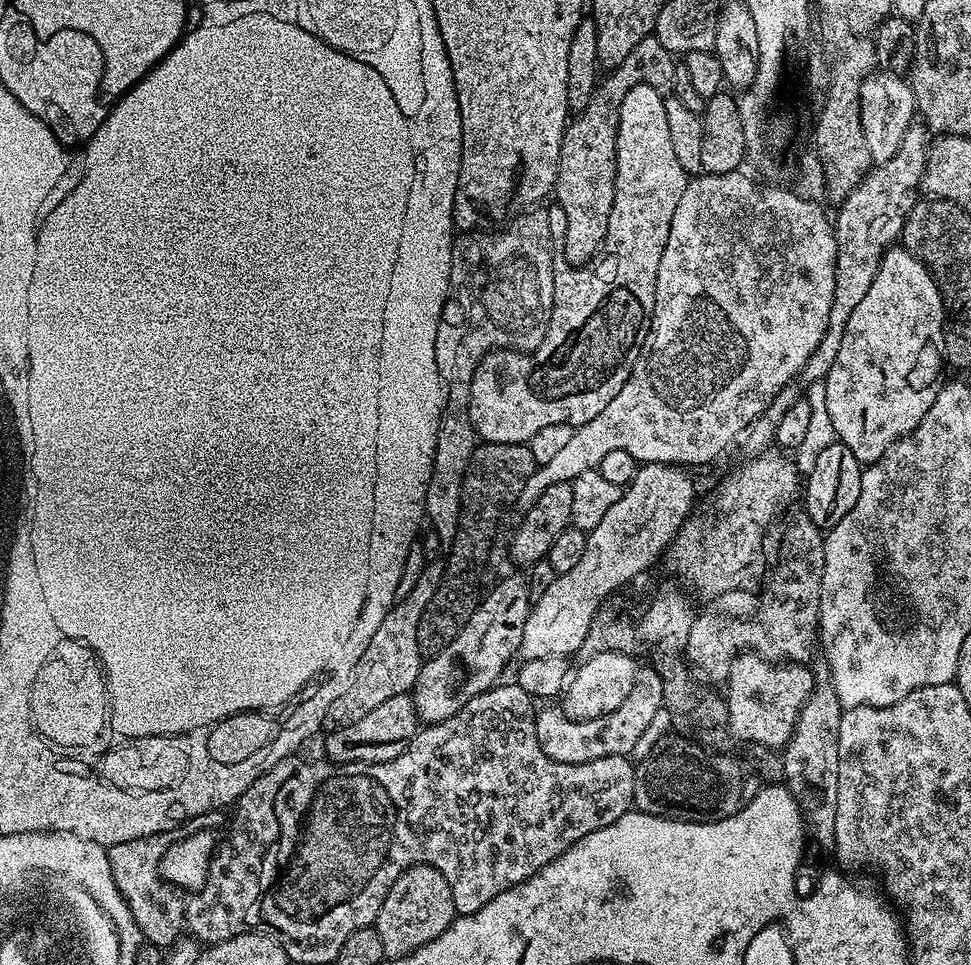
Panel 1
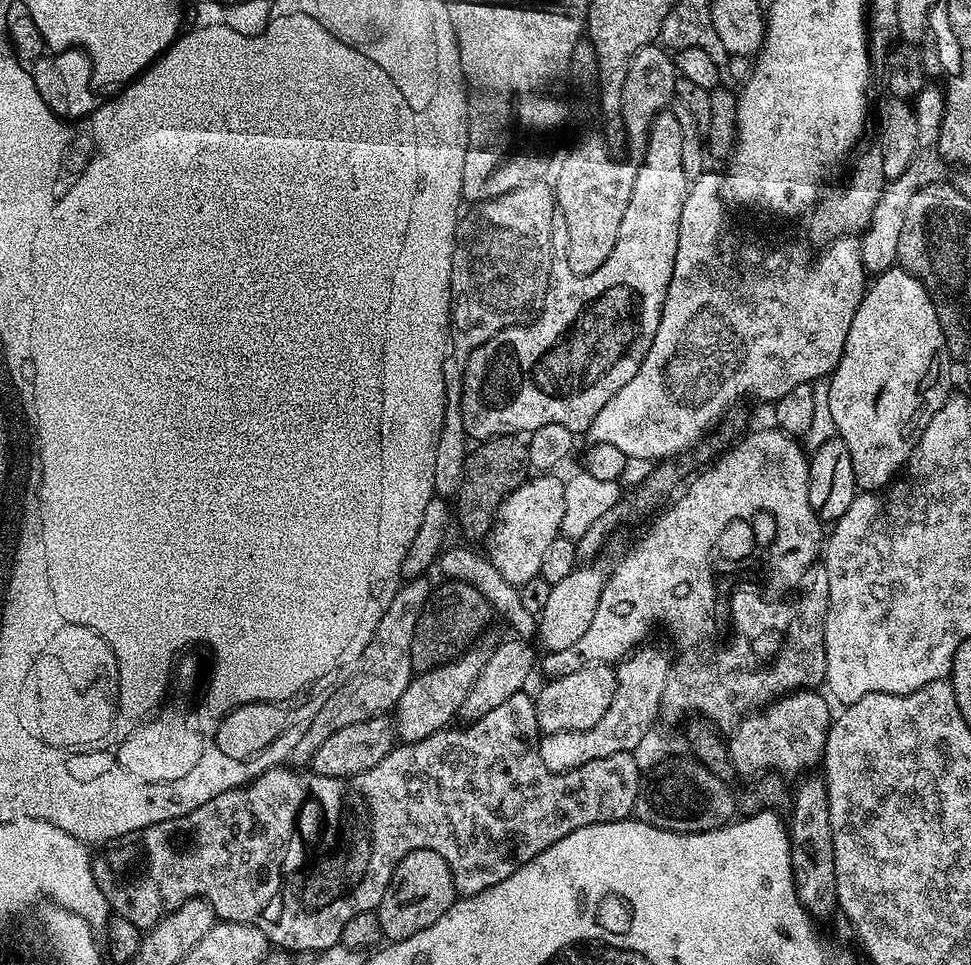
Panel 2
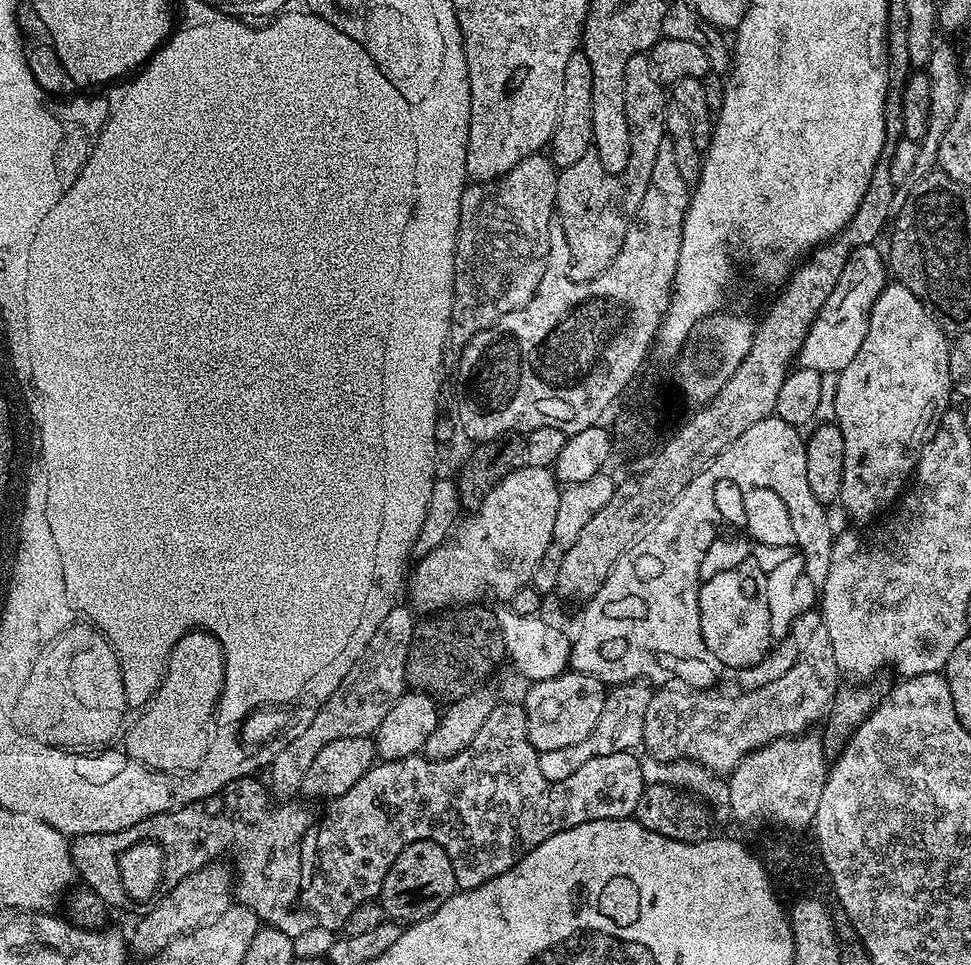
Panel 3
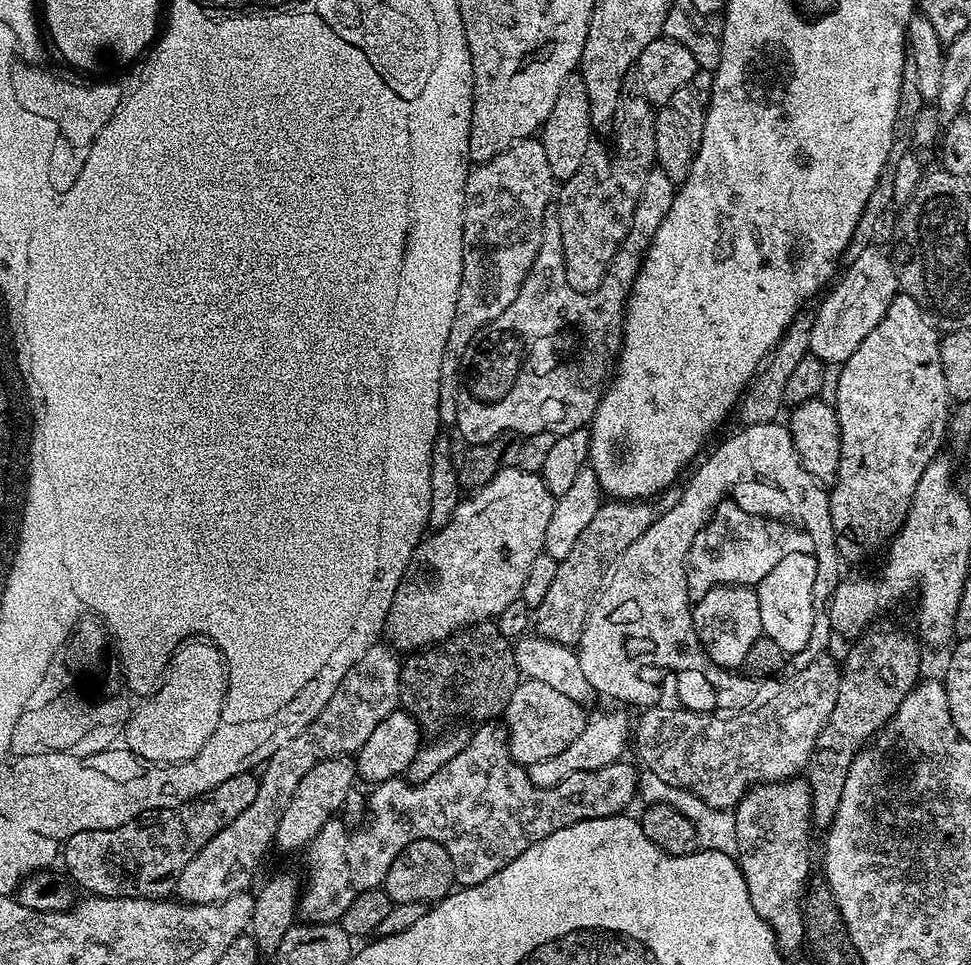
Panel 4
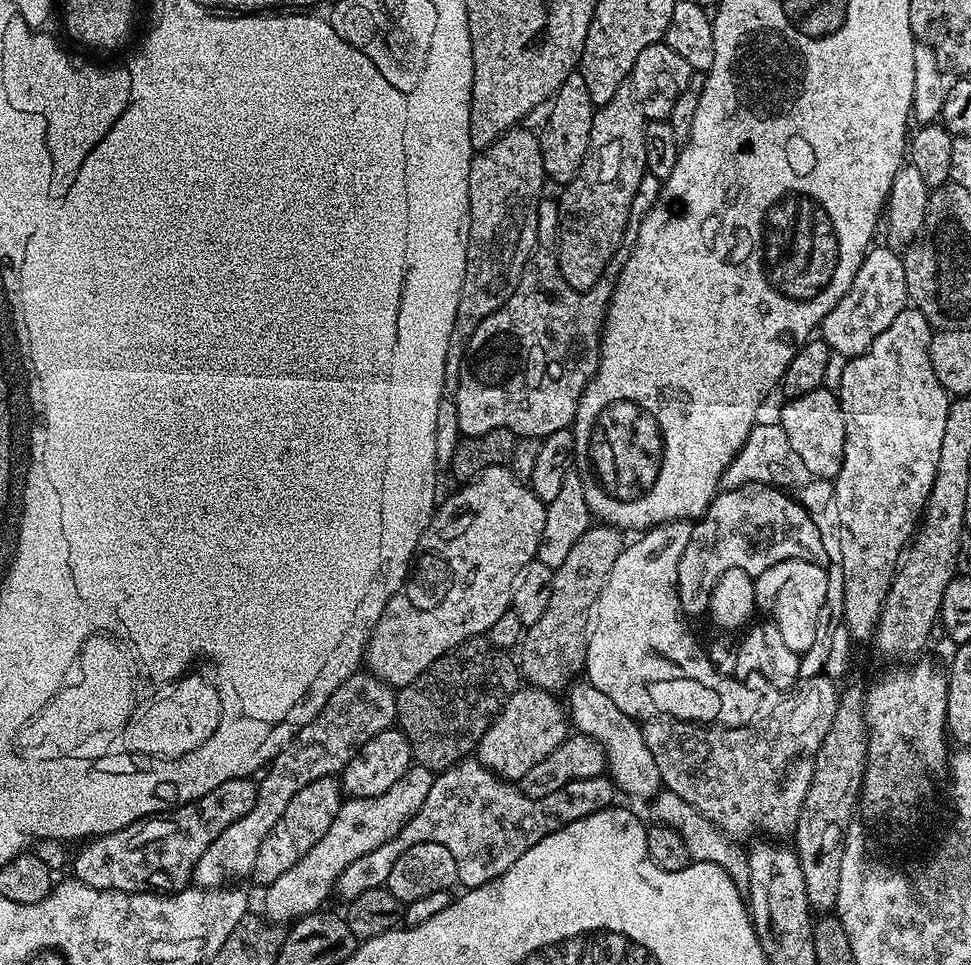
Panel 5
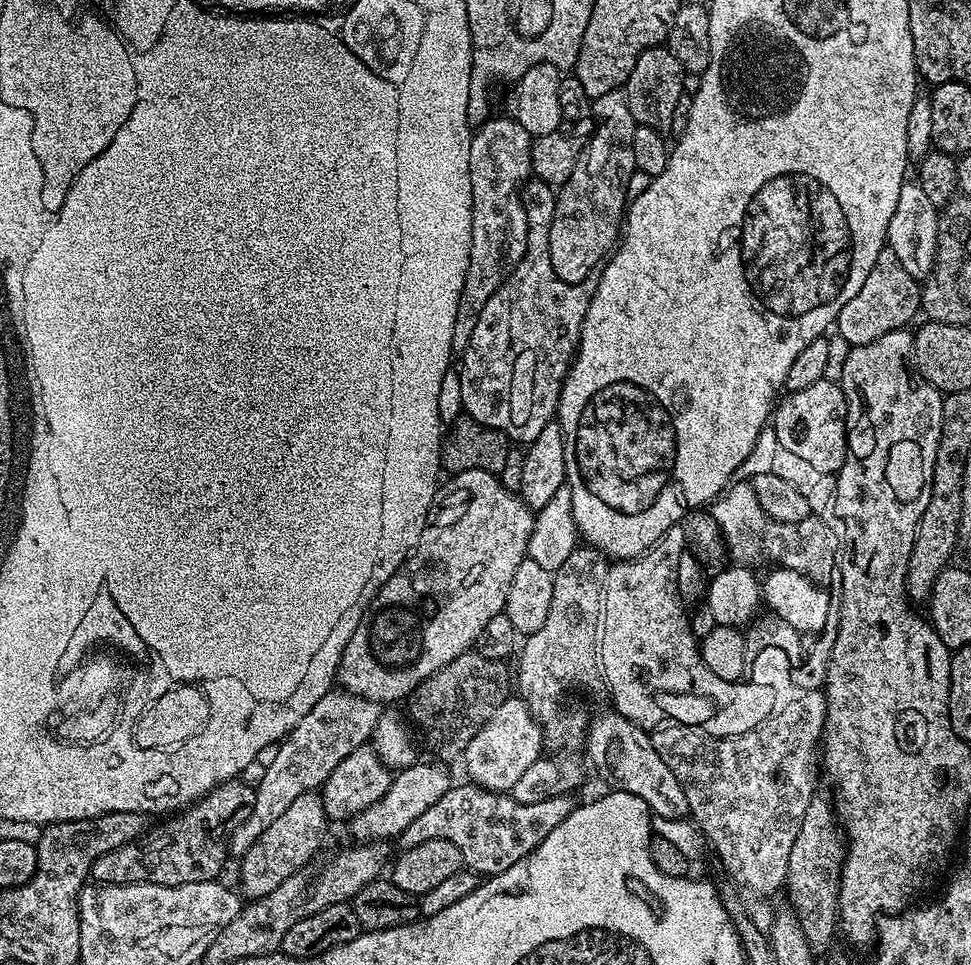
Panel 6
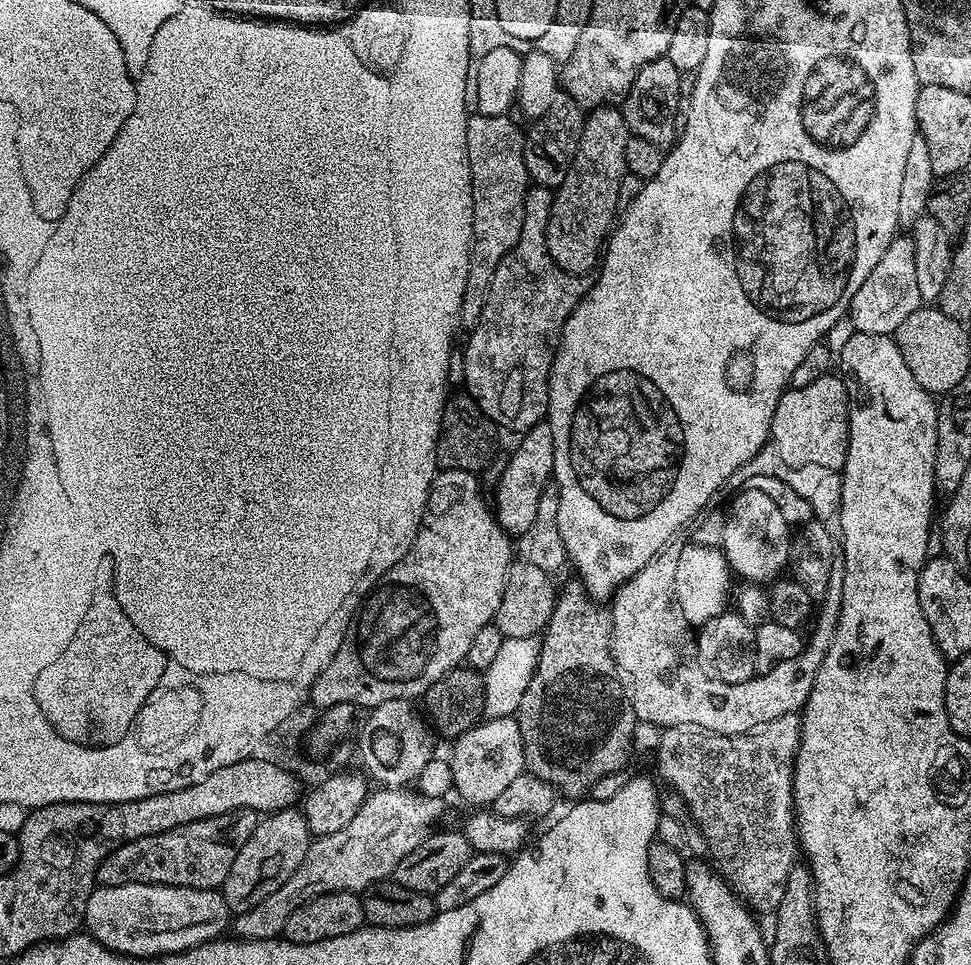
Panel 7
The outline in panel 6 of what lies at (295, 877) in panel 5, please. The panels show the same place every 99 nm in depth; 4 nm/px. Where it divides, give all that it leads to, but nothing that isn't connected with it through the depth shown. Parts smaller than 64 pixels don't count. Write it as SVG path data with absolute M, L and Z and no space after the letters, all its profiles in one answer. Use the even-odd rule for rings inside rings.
M428 758L425 764L415 762L399 769L392 777L390 790L386 790L386 794L382 794L378 802L374 802L374 806L362 810L362 814L347 821L346 828L353 836L353 841L388 842L391 836L392 839L399 838L406 830L406 826L410 826L410 822L418 818L418 814L426 814L426 810L430 810L430 806L434 806L434 802L438 802L442 794L446 794L454 787L452 772L448 768L451 767L447 763Z

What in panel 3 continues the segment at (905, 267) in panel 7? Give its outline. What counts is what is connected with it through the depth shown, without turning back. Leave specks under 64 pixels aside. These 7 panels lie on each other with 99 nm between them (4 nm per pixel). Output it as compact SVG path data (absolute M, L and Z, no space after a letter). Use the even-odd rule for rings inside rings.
M867 244L854 250L854 254L850 254L850 258L846 262L846 270L842 270L842 278L838 278L838 286L834 286L830 298L826 298L826 306L822 306L818 318L814 318L814 326L810 326L810 334L806 334L806 342L798 357L799 367L819 372L839 373L846 366L850 366L854 354L858 354L858 350L862 346L862 338L866 338L866 330L874 302L878 302L878 294L882 294L882 290L890 280L885 253L881 249L879 252L878 249L879 247Z

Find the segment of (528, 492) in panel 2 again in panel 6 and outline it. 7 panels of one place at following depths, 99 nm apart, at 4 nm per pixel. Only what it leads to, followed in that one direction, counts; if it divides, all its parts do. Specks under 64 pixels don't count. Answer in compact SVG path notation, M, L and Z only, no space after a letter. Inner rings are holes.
M466 470L449 475L439 489L438 503L428 517L416 551L380 587L368 605L363 622L358 630L354 630L340 659L339 687L388 706L391 700L403 701L411 696L418 685L430 678L430 674L442 670L442 666L469 651L486 622L504 611L514 570L518 570L528 555L533 519L533 509L517 493L502 486L497 473Z

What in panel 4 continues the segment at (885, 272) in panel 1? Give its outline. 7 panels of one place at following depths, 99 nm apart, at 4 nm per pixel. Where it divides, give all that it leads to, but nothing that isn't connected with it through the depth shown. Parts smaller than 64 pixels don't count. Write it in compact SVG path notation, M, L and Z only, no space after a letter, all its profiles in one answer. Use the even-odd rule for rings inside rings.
M898 294L890 302L890 310L886 310L882 322L878 322L878 326L874 326L874 330L870 330L870 334L866 334L862 346L858 346L858 350L854 350L854 354L850 354L850 358L840 365L838 394L834 401L840 423L840 465L836 479L831 485L828 501L830 502L833 526L838 529L839 535L843 539L844 536L848 539L845 544L844 541L842 544L842 552L845 557L856 556L859 554L860 548L872 548L875 544L882 543L883 540L884 543L891 541L892 537L900 531L904 525L904 519L908 517L908 511L914 498L914 490L918 486L918 480L922 478L922 472L926 470L926 466L930 466L930 462L935 460L941 451L940 443L945 443L950 419L950 407L948 408L950 397L946 390L946 374L942 374L941 339L942 336L937 325L929 319L919 302L909 296Z

